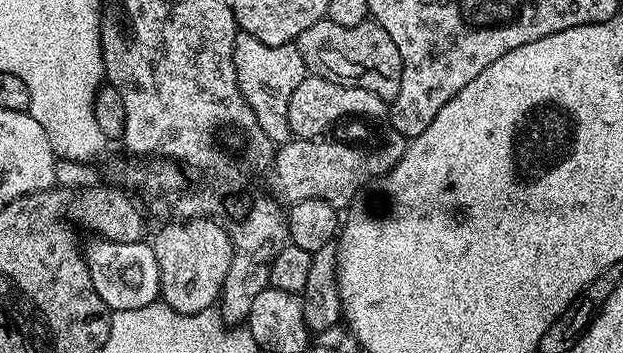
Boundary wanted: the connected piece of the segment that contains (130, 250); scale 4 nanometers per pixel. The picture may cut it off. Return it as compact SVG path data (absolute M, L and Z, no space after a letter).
M92 238L88 245L83 245L82 251L94 282L94 290L98 290L98 298L102 298L112 312L151 308L160 300L158 258L151 243L144 240L110 242Z

